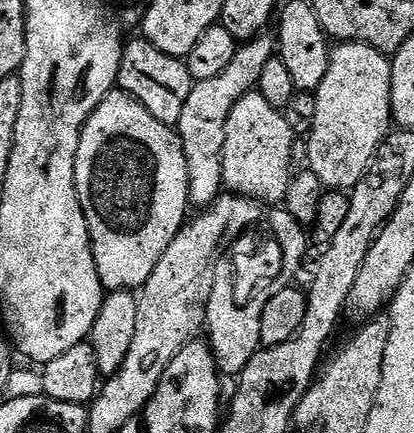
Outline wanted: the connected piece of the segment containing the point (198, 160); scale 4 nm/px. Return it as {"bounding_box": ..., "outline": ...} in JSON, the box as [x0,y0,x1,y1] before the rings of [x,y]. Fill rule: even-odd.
{"bounding_box":[177,31,277,207],"outline":[[[264,31],[252,41],[244,41],[236,48],[233,63],[221,71],[214,79],[196,81],[185,99],[177,132],[187,156],[187,195],[190,204],[206,207],[224,192],[223,148],[225,147],[225,127],[233,107],[246,93],[252,92],[261,79],[265,63],[277,55],[277,37],[274,32]]]}

